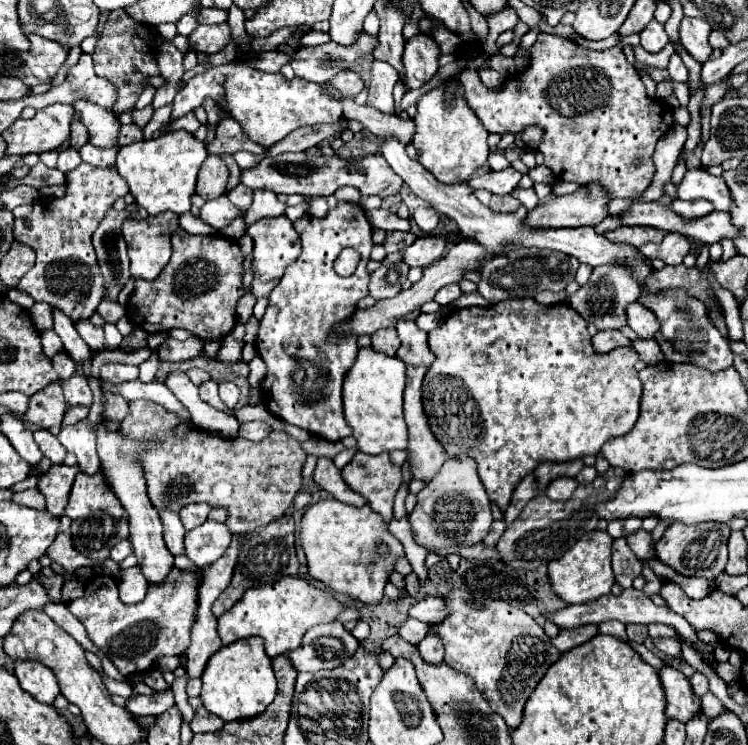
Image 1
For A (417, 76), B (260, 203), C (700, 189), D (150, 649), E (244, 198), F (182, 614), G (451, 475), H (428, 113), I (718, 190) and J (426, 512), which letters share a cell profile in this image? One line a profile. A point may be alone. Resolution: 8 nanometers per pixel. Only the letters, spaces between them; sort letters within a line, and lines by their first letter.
A
B
C I
D F
E
G J
H

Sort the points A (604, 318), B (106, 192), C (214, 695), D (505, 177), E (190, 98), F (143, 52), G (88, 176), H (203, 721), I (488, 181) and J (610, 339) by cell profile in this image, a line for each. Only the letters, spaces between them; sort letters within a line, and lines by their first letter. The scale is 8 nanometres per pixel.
A
B G
C
D I
E
F
H
J

